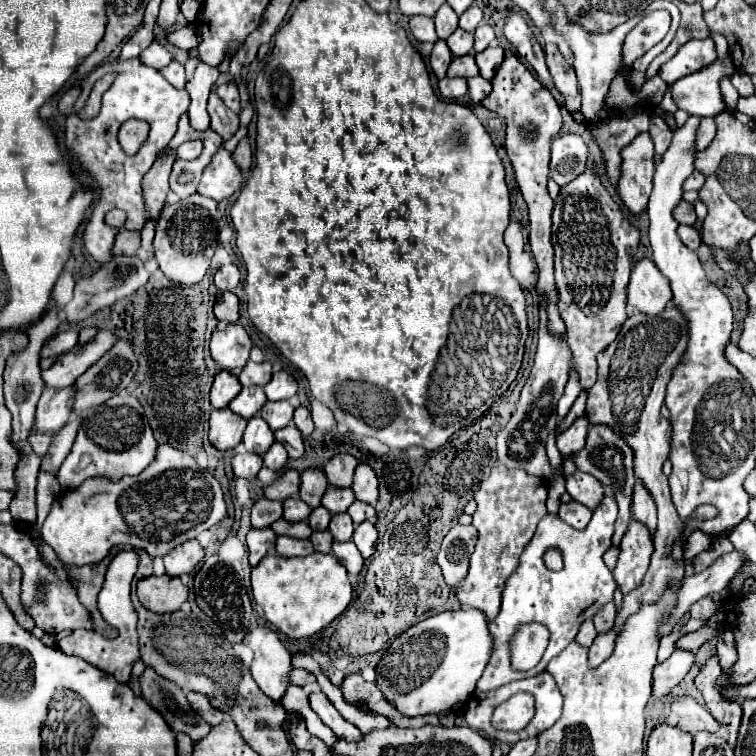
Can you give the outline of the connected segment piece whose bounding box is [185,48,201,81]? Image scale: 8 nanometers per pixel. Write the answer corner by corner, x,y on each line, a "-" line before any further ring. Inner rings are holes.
192,48
192,50
189,50
188,60
187,60
187,63
185,64
187,81
192,79
194,70
200,62
201,62
201,59
200,59
198,49

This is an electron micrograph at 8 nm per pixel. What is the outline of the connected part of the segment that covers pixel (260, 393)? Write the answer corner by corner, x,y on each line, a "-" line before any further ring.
248,386
242,388
242,392
230,402
230,410
242,418
252,418
260,412
260,408
266,404
266,394
260,386

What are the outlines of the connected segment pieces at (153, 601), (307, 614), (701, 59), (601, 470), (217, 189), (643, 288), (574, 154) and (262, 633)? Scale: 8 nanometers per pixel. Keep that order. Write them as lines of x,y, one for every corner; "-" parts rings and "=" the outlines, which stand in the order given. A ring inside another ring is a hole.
148,576
138,582
138,598
140,602
156,612
176,612
188,598
188,588
176,576
=
314,552
304,558
268,554
268,558
262,558
260,564
252,568
252,596
272,626
288,638
306,638
326,628
348,608
352,584
334,554
=
712,38
704,40
692,40
686,42
674,58
670,58
658,72
658,76
666,82
672,84
688,74
694,74
706,66
710,66
717,59
716,46
=
592,426
592,430
588,430
588,440
586,440
586,446
576,452
572,456
572,460
576,462
576,466
582,470
582,472
588,472
592,474
594,478
600,480
600,484
608,490
614,492
616,496
616,502
618,502
618,520
616,520
616,530
614,530
614,536
612,536
612,546
618,546
624,532
626,532
626,526
630,522
630,502
632,502
632,488
634,488
634,468
632,468
632,448
628,446
628,442
624,442
624,438
620,438
614,430
608,430
608,426
=
220,148
212,162
206,166
202,180
198,184
198,192
206,198
214,198
216,202
230,198
244,182
244,176
240,174
238,166
232,160
232,154
=
642,258
632,266
628,284
628,306
644,314
660,314
670,302
672,292
668,280
660,274
650,258
=
576,134
556,136
552,140
552,160
550,160
550,178
558,186
566,186
572,178
578,178
586,170
588,148
=
250,624
242,644
254,650
254,658
250,662
252,678
264,694
268,694
274,702
280,702
288,686
286,674
292,668
290,652
284,648
278,634
266,624

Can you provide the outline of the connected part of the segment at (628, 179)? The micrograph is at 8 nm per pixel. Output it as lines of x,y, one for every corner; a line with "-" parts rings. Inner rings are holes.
640,134
622,150
622,176
618,194
632,214
642,214
648,208
654,178
654,144
650,134

